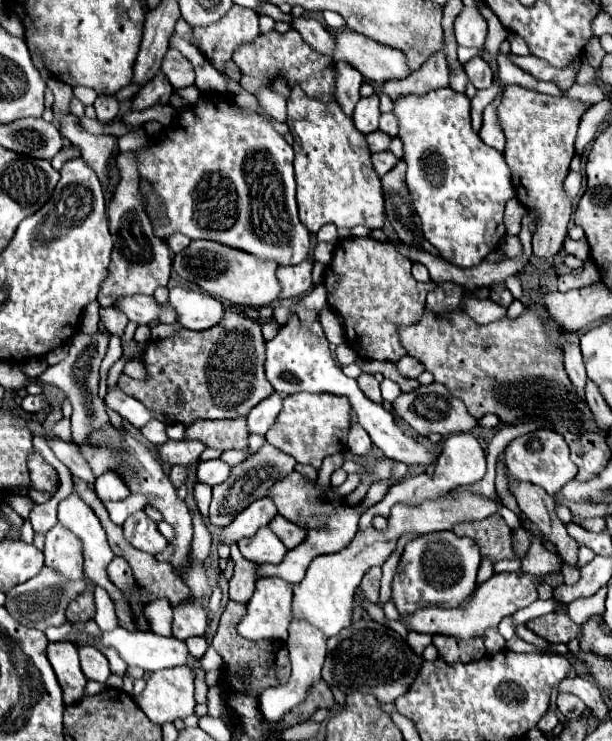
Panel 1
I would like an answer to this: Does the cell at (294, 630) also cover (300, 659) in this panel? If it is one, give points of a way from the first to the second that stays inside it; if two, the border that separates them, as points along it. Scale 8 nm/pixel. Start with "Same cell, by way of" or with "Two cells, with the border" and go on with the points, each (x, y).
Same cell, by way of (292, 645)

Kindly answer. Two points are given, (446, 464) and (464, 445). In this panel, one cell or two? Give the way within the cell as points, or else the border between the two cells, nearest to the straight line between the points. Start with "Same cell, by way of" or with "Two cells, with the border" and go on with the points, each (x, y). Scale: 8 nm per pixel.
Same cell, by way of (460, 459)

